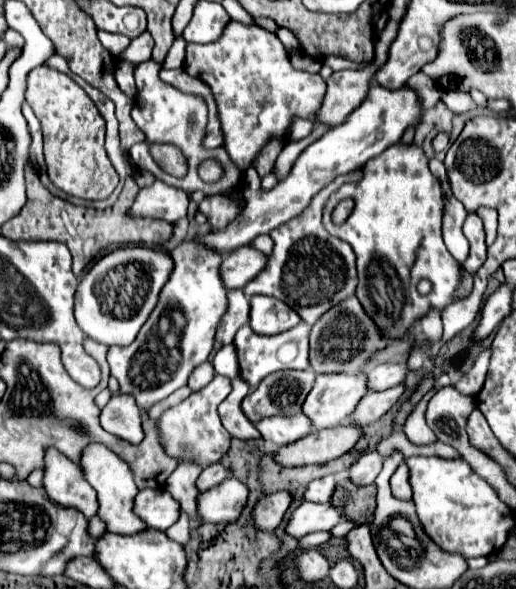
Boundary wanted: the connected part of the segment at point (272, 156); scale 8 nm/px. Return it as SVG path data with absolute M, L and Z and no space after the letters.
M273 139L273 141L267 143L267 145L263 147L263 151L255 157L255 165L257 165L259 177L265 177L265 175L269 175L269 173L273 171L275 159L277 159L277 155L281 153L281 149L283 149L283 143L281 143L279 139Z

